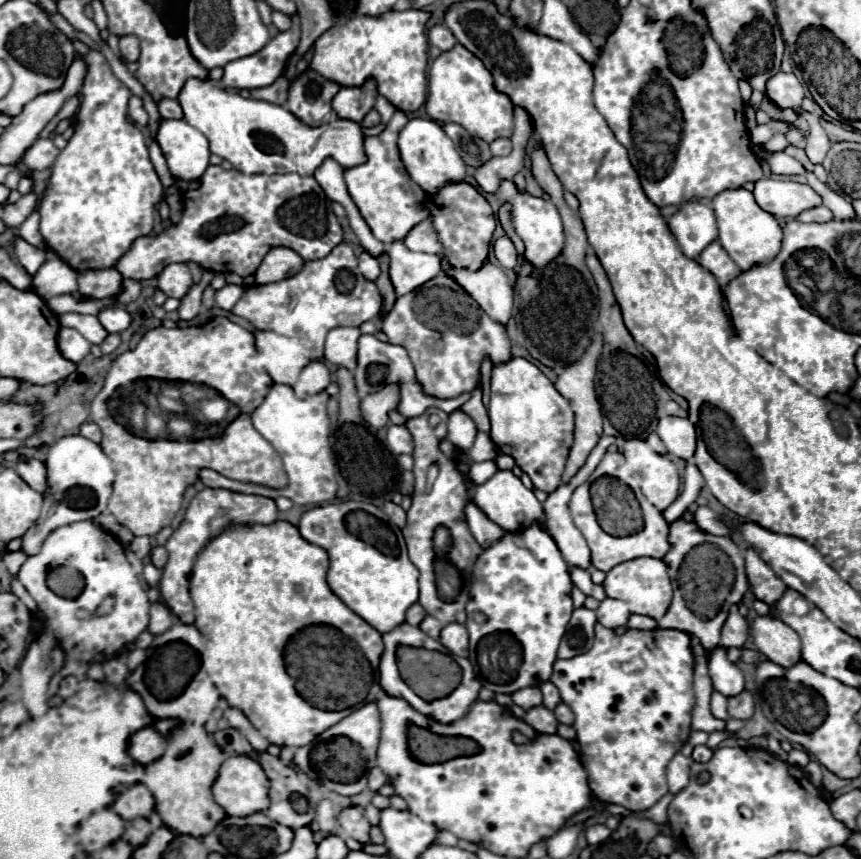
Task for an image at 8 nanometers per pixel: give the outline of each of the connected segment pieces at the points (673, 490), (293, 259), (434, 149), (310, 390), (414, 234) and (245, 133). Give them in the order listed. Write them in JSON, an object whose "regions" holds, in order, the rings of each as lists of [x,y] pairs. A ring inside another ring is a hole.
{"regions":[[[[638,438],[626,440],[622,452],[634,478],[640,480],[642,494],[658,510],[666,510],[676,500],[680,490],[678,468],[666,456],[660,456],[644,440]]],[[[278,246],[264,256],[262,264],[254,272],[254,280],[256,284],[272,284],[294,276],[296,272],[300,272],[302,266],[304,266],[304,260],[294,250]]],[[[412,118],[400,132],[398,148],[400,148],[400,156],[402,156],[402,162],[404,162],[410,178],[426,194],[436,194],[442,186],[458,184],[458,182],[464,182],[464,178],[466,178],[464,160],[460,158],[454,142],[444,134],[442,126],[434,120]]],[[[312,360],[300,374],[298,382],[294,384],[294,392],[304,398],[308,394],[316,394],[320,390],[326,390],[326,386],[332,382],[332,374],[328,366],[320,360]]],[[[426,218],[418,226],[414,226],[410,234],[404,238],[404,244],[414,252],[428,252],[428,254],[442,252],[442,244],[438,240],[438,232],[432,226],[432,218]]],[[[212,68],[208,72],[206,78],[188,78],[186,84],[182,86],[180,94],[178,94],[178,102],[184,110],[184,120],[198,128],[210,142],[210,152],[218,154],[224,160],[230,160],[232,166],[244,174],[288,174],[288,172],[296,172],[296,174],[304,174],[310,176],[314,174],[316,166],[320,166],[320,162],[324,158],[336,158],[336,162],[340,162],[344,168],[354,168],[358,164],[366,162],[366,152],[364,152],[364,132],[362,132],[362,124],[352,122],[352,120],[342,120],[336,118],[328,124],[322,126],[308,126],[302,120],[298,120],[290,110],[286,110],[284,106],[278,104],[270,104],[264,100],[254,100],[254,98],[244,98],[234,90],[226,90],[220,82],[220,70],[222,68]]]]}

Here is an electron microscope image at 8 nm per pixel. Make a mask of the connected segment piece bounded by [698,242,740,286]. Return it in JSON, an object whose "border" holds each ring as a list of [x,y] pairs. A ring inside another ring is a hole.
{"border":[[[712,242],[702,250],[698,256],[698,262],[716,276],[720,286],[726,286],[730,280],[734,280],[740,274],[740,268],[732,262],[728,252],[720,246],[720,242]]]}

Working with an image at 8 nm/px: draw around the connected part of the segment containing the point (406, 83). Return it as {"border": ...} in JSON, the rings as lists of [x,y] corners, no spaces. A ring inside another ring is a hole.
{"border":[[[422,10],[386,12],[376,18],[354,16],[332,26],[314,42],[310,66],[340,86],[362,86],[368,78],[374,78],[378,82],[378,92],[398,110],[414,112],[426,100],[426,22],[428,14]]]}

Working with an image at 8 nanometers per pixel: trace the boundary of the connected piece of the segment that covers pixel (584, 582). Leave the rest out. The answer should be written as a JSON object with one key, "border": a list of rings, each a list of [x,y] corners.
{"border":[[[574,566],[574,568],[570,568],[570,578],[572,578],[572,582],[574,582],[586,596],[594,596],[596,600],[604,600],[604,598],[606,598],[604,588],[592,584],[590,572],[588,572],[588,570]]]}

